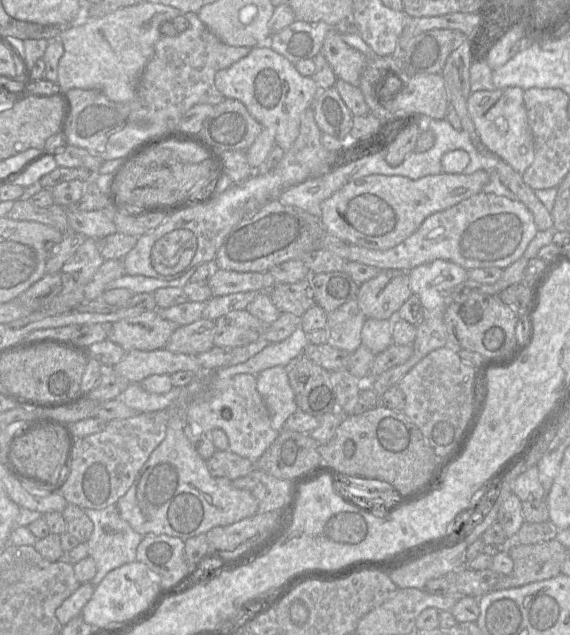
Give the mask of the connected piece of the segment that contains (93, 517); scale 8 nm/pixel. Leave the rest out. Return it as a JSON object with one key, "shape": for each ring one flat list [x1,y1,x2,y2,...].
{"shape":[[110,505,103,509,83,509,85,514,93,523,93,531,86,542,88,555,96,563,96,574,89,582,97,586,110,571,136,561,136,549,143,536,135,532,129,523,119,514,116,505]]}

